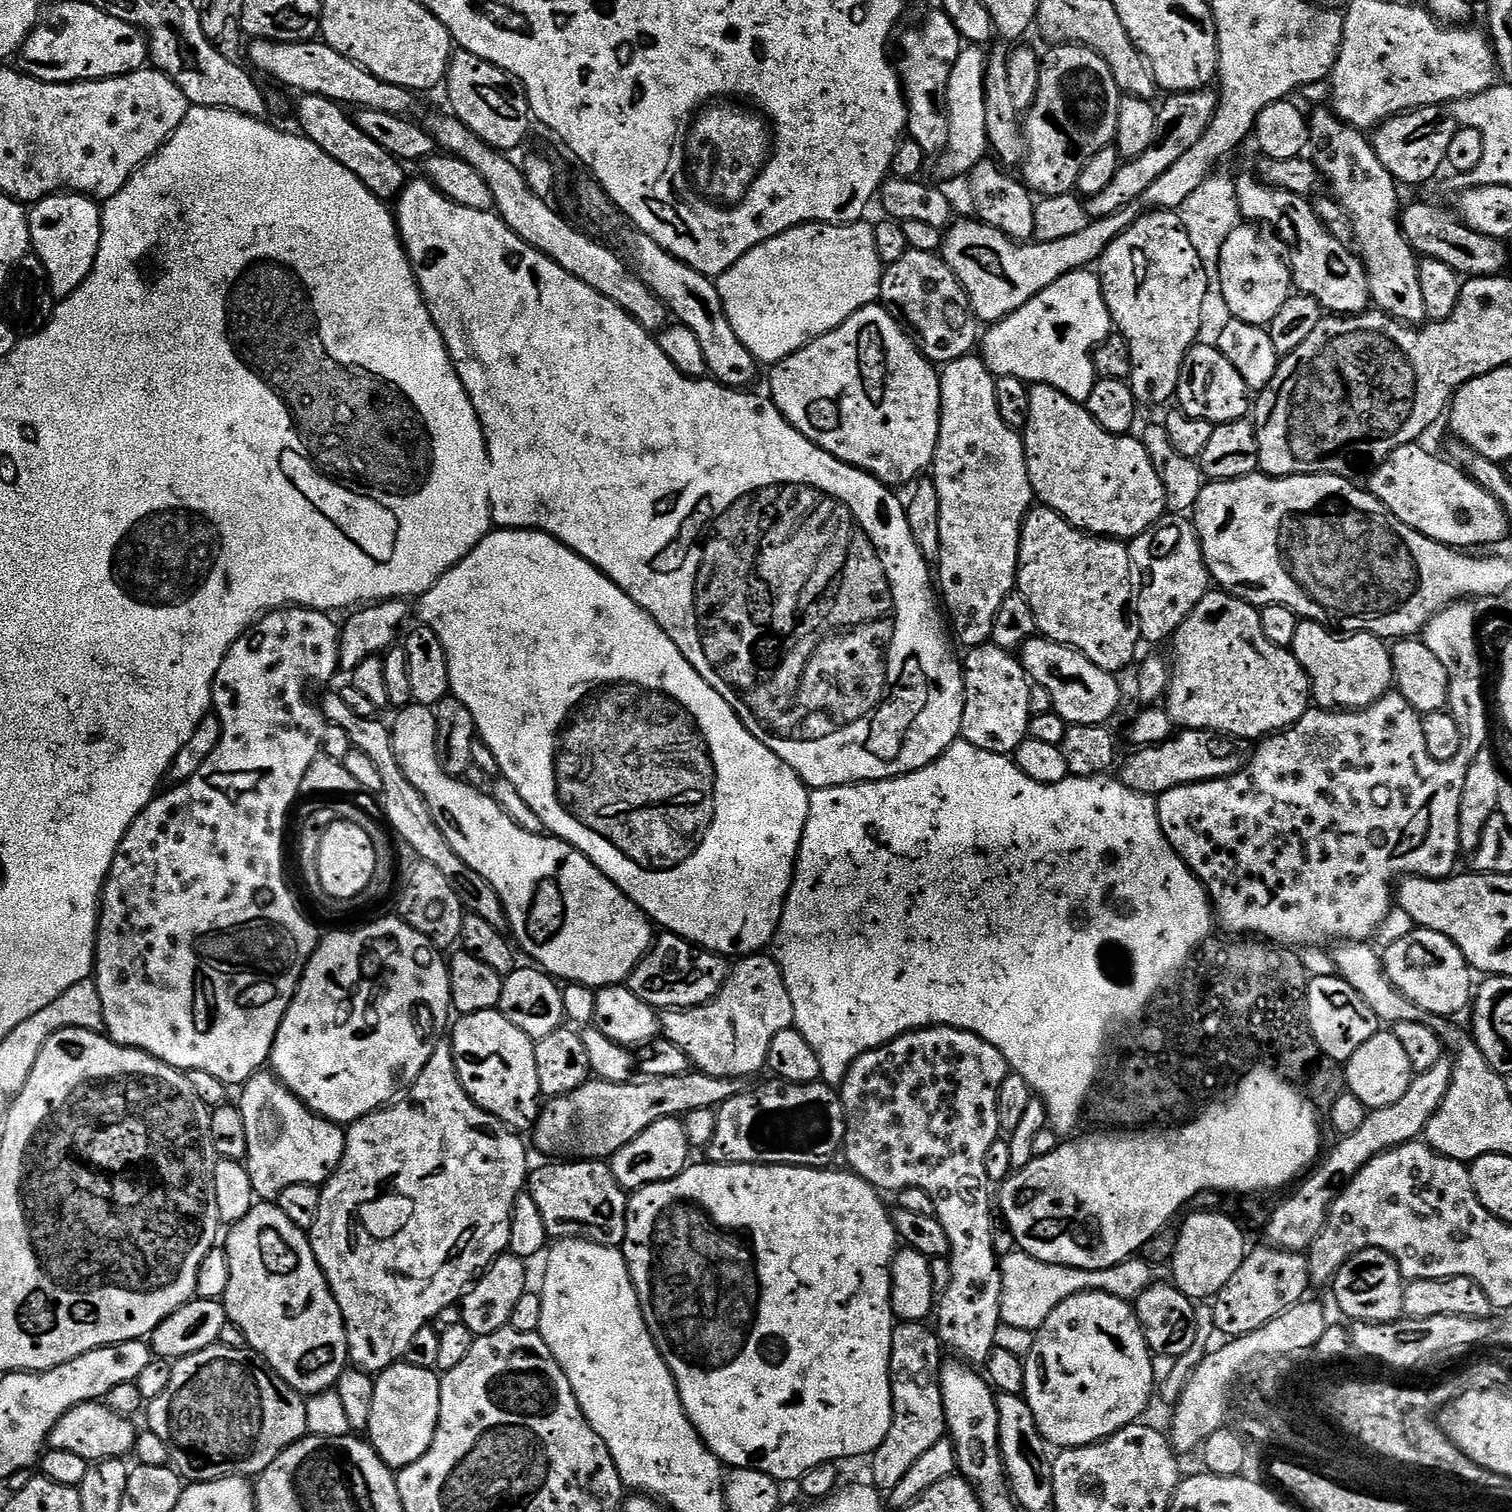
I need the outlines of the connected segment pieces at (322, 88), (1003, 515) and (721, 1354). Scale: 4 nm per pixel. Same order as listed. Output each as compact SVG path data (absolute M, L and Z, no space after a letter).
M315 39L293 44L252 40L249 45L249 62L247 63L253 69L265 68L278 83L293 88L296 94L321 96L335 100L337 104L351 106L356 110L369 108L370 110L382 110L382 114L394 114L395 116L408 116L418 100L417 93L412 89L394 86L390 82L382 82L374 78L370 70L350 62L350 58L338 54L338 50L334 50L326 43L317 42Z
M969 354L952 360L939 369L940 373L940 433L938 434L938 446L932 459L930 478L936 483L938 490L938 506L940 517L938 518L938 534L940 535L940 555L938 565L938 596L942 601L943 611L946 613L947 623L950 625L951 635L957 645L965 644L965 649L980 648L989 643L992 638L992 627L994 626L994 614L998 614L998 606L1007 596L1013 595L1016 583L1016 567L1020 557L1020 527L1024 525L1024 518L1028 515L1034 504L1032 494L1032 483L1026 466L1026 454L1024 453L1024 438L1017 429L1010 425L998 414L998 398L994 398L994 386L996 377L992 375L983 359L979 355Z
M703 1162L704 1164L689 1163L684 1171L679 1172L672 1180L663 1180L657 1184L645 1184L631 1193L628 1202L628 1221L626 1221L626 1238L622 1245L622 1251L630 1278L634 1282L634 1290L638 1294L638 1302L642 1306L642 1314L646 1318L646 1326L662 1354L662 1358L668 1364L672 1377L676 1380L676 1388L680 1392L680 1401L690 1418L692 1425L696 1427L696 1433L704 1439L704 1445L720 1459L721 1465L728 1468L753 1468L762 1474L770 1474L775 1480L781 1482L799 1481L806 1470L810 1470L819 1464L831 1464L848 1460L851 1456L871 1457L878 1446L886 1438L892 1421L892 1383L890 1382L890 1358L892 1357L892 1330L894 1317L892 1314L892 1259L898 1251L898 1237L896 1227L892 1221L890 1208L884 1205L885 1197L872 1185L867 1184L863 1178L857 1176L851 1170L835 1172L835 1167L827 1168L797 1168L795 1164L718 1164L715 1162Z

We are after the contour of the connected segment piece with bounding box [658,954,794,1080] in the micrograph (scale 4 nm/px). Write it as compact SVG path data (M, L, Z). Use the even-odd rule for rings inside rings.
M753 954L731 965L722 990L705 1004L693 1008L674 1008L659 1013L663 1039L674 1042L695 1071L714 1078L749 1078L765 1067L770 1038L778 1030L793 1027L794 1008L782 970L768 954Z

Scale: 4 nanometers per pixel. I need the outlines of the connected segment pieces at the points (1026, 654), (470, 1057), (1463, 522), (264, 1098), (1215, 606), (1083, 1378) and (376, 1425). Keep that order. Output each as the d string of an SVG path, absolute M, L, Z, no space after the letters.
M1033 638L1019 649L1018 659L1031 683L1046 688L1052 699L1051 711L1058 713L1065 724L1107 725L1108 719L1115 714L1120 704L1120 684L1116 681L1119 679L1113 673L1102 670L1102 666L1094 666L1094 662L1078 650L1047 638Z
M494 1008L460 1016L457 1021L451 1025L450 1039L456 1073L466 1094L479 1108L517 1133L535 1129L542 1100L538 1066L534 1062L534 1041Z
M1419 443L1407 444L1396 448L1382 463L1371 469L1366 487L1374 498L1378 498L1406 526L1418 530L1426 538L1439 544L1447 544L1457 550L1476 550L1479 544L1496 544L1508 536L1510 518L1504 513L1502 505L1482 486L1478 486L1463 468L1435 456L1432 452L1420 448Z
M271 1071L255 1072L239 1089L238 1107L246 1126L246 1167L256 1196L272 1202L286 1186L323 1186L344 1157L345 1129L311 1112Z
M1209 590L1209 592L1203 596L1203 598L1198 602L1198 606L1194 606L1194 610L1190 615L1182 622L1182 626L1178 631L1176 631L1174 637L1174 645L1176 644L1176 664L1174 660L1174 667L1170 672L1170 679L1168 681L1168 691L1166 693L1166 701L1168 700L1168 704L1166 703L1166 711L1168 717L1172 719L1173 725L1177 729L1183 730L1185 728L1205 728L1206 730L1210 730L1211 732L1225 732L1226 734L1230 734L1231 736L1237 736L1240 740L1245 742L1256 742L1265 736L1271 736L1277 732L1284 731L1285 728L1289 728L1292 724L1296 724L1298 722L1298 718L1302 718L1302 714L1308 711L1310 707L1310 681L1308 676L1304 672L1304 667L1296 660L1296 655L1293 654L1287 648L1279 648L1278 646L1274 646L1274 642L1270 642L1270 638L1266 638L1265 632L1262 631L1262 622L1260 621L1260 613L1258 611L1257 605L1248 604L1244 600L1240 600L1238 597L1232 595L1230 592L1225 592L1223 590Z
M1079 1292L1076 1296L1066 1298L1064 1302L1058 1305L1046 1318L1046 1322L1035 1333L1036 1341L1030 1350L1030 1354L1024 1360L1024 1390L1023 1397L1028 1401L1030 1410L1034 1414L1034 1422L1038 1430L1044 1435L1044 1439L1049 1445L1057 1449L1081 1448L1087 1444L1096 1444L1099 1440L1104 1440L1108 1436L1113 1436L1118 1430L1125 1428L1127 1424L1137 1423L1137 1420L1146 1410L1148 1400L1154 1396L1154 1370L1152 1369L1152 1357L1154 1355L1149 1348L1142 1326L1136 1317L1135 1307L1129 1301L1122 1298L1116 1298L1106 1292Z
M407 1362L391 1364L375 1377L374 1406L370 1406L370 1422L366 1429L366 1439L376 1453L386 1462L388 1467L399 1470L418 1462L426 1450L430 1450L430 1442L434 1442L434 1434L440 1417L440 1376L431 1368L410 1366Z

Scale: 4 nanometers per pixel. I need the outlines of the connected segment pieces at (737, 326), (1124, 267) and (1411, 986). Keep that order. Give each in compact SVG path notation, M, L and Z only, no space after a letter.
M871 223L851 224L797 224L774 238L754 246L730 270L726 270L714 283L722 298L722 306L738 342L750 350L761 365L771 366L782 362L811 340L833 332L846 318L850 318L867 304L880 299L880 280L884 268L874 246L874 227Z
M1149 210L1145 212L1144 215L1137 218L1125 232L1118 234L1118 238L1114 238L1114 242L1110 242L1110 246L1106 246L1106 250L1098 261L1098 275L1100 285L1102 286L1104 301L1108 307L1108 313L1112 316L1115 331L1122 338L1126 338L1126 342L1130 346L1130 366L1132 367L1130 387L1132 393L1135 394L1137 401L1139 401L1141 405L1164 404L1168 399L1171 401L1173 397L1175 397L1178 378L1182 374L1182 362L1186 358L1188 351L1192 349L1192 345L1197 343L1199 338L1201 309L1204 303L1203 299L1207 292L1206 273L1202 268L1202 261L1198 258L1198 253L1194 250L1194 245L1190 242L1190 238L1185 236L1184 224L1181 217L1172 210Z
M1413 927L1406 938L1383 949L1382 959L1385 974L1393 987L1422 1010L1452 1018L1464 1007L1465 1011L1473 999L1473 969L1469 968L1462 950L1458 950L1450 938L1434 930Z

